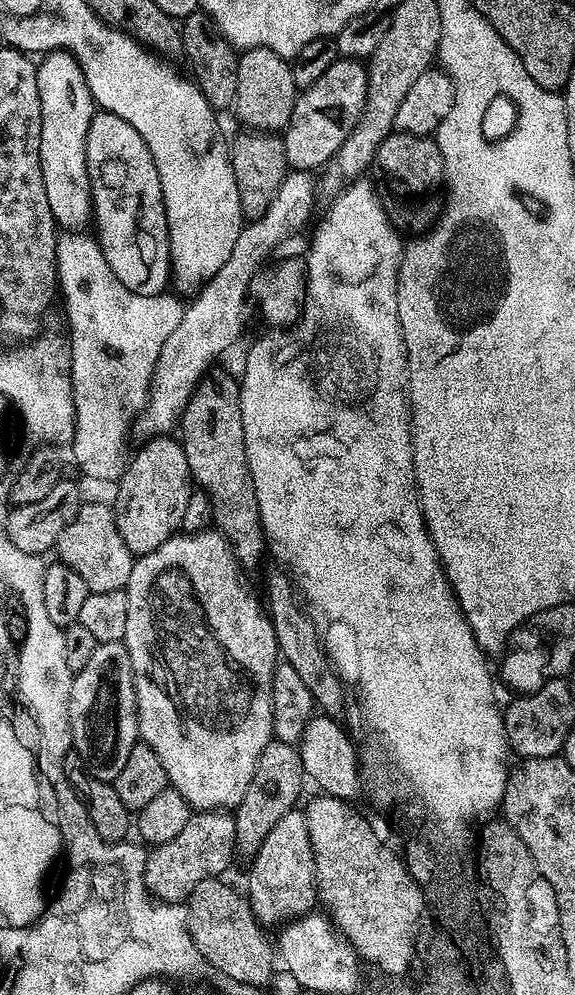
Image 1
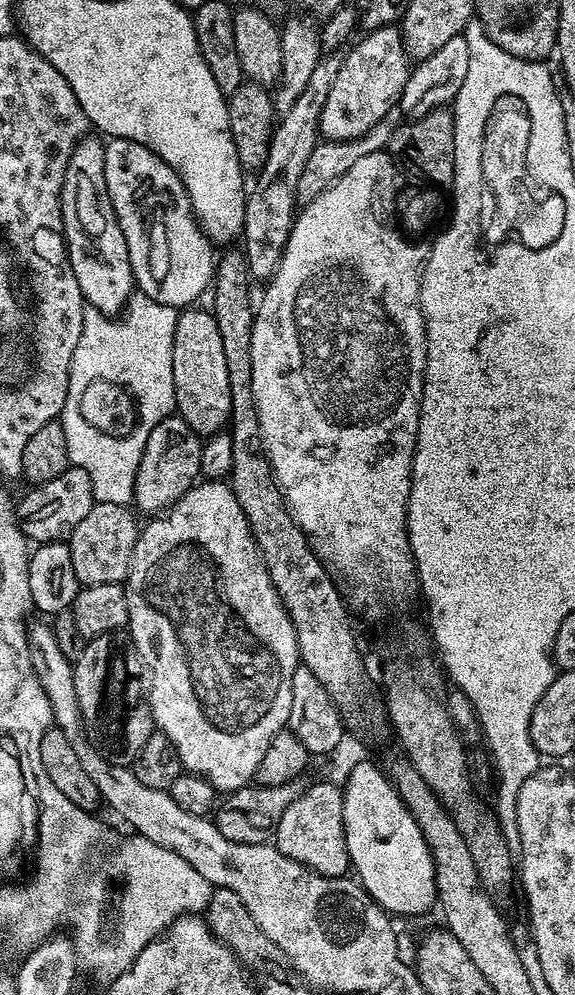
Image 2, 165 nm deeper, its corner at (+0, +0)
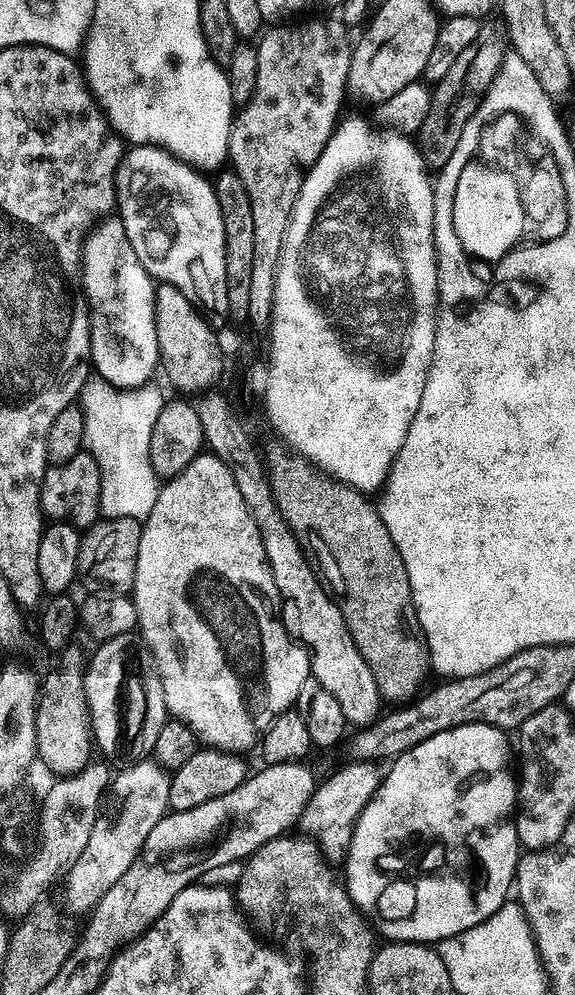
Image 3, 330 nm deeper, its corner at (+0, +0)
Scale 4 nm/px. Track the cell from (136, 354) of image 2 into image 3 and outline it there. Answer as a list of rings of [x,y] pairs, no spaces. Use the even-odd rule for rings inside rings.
[[[90,378],[84,383],[84,389],[81,390],[78,397],[78,407],[82,410],[82,414],[84,415],[84,448],[94,458],[94,462],[98,462],[98,470],[100,471],[100,477],[102,478],[100,515],[109,520],[113,520],[114,518],[134,518],[135,520],[143,522],[150,514],[150,510],[154,510],[154,502],[160,493],[162,487],[161,477],[157,476],[154,466],[150,466],[150,434],[154,434],[154,422],[158,422],[158,414],[164,408],[166,396],[163,396],[154,385],[155,383],[149,382],[140,388],[124,388],[116,387],[109,380]]]

